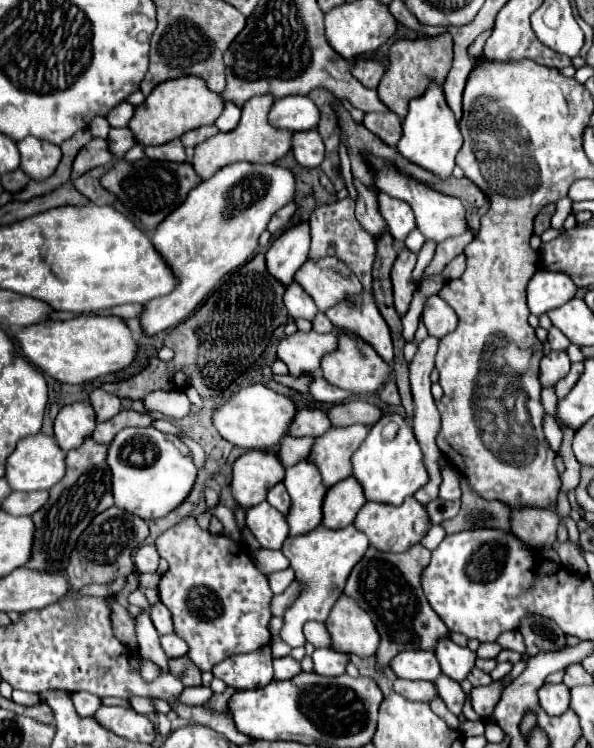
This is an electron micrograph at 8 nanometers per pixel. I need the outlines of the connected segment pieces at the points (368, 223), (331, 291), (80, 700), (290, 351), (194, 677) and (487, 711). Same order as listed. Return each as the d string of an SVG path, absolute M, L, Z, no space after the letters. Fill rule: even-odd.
M354 180L354 186L358 190L358 200L356 200L356 220L360 222L360 226L370 234L374 236L376 240L380 236L386 234L386 222L384 218L378 214L378 208L376 208L376 192L366 188L362 182Z
M324 256L316 262L308 258L306 264L296 272L294 280L312 296L320 312L340 304L346 294L362 292L362 284L352 270L334 256Z
M88 692L72 694L72 702L74 702L74 708L80 716L92 716L96 712L96 708L100 708L100 698L92 696Z
M296 332L286 336L278 344L278 358L288 366L290 376L304 376L304 374L318 374L320 360L326 352L336 348L336 334L318 334L310 332Z
M188 656L182 658L174 658L170 660L170 674L174 674L184 686L200 686L200 670L192 664L192 660L188 660Z
M502 680L500 682L492 682L488 686L478 686L478 688L472 688L470 692L470 702L472 702L472 708L474 712L482 718L482 720L488 720L494 712L494 706L498 704L500 700L500 694L502 694Z

